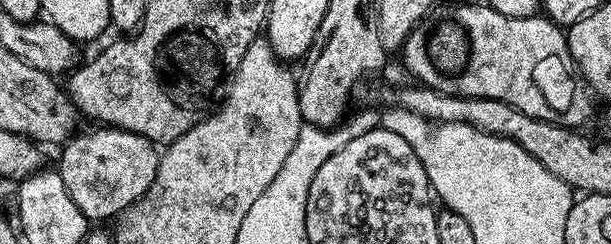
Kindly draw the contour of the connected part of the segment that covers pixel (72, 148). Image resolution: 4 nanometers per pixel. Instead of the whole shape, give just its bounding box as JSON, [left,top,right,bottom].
[56,129,160,219]

